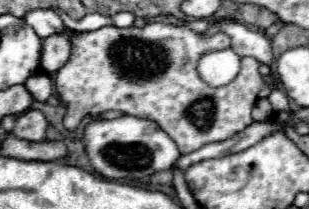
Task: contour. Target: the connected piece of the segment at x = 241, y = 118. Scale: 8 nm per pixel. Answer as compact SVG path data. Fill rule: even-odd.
M146 22L144 26L130 26L130 28L106 26L94 32L72 32L70 44L72 44L70 58L60 68L60 74L56 74L56 80L54 80L56 94L66 104L66 110L68 110L64 116L64 126L68 130L76 130L82 118L86 116L98 116L100 112L118 110L136 118L156 122L176 142L178 150L182 154L188 154L202 148L208 142L226 140L234 132L240 132L242 128L252 124L250 112L258 100L260 88L264 86L264 78L258 72L260 62L256 58L242 56L238 76L222 88L208 86L196 70L200 56L232 48L230 36L224 32L206 36L206 34L194 32L192 28L184 24Z

